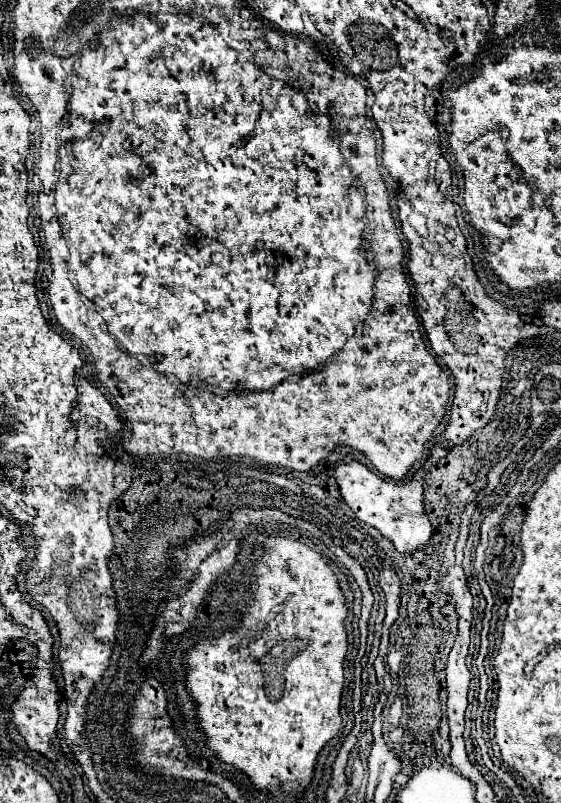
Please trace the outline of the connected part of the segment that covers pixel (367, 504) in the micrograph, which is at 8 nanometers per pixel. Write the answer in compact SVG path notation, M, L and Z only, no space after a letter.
M353 459L337 461L333 471L335 471L337 485L343 487L341 489L343 501L347 501L347 505L351 505L355 513L359 513L359 519L367 521L383 537L387 537L397 551L413 553L429 543L433 535L433 527L423 509L423 475L427 473L427 465L421 467L411 481L383 479L367 465L357 463Z

